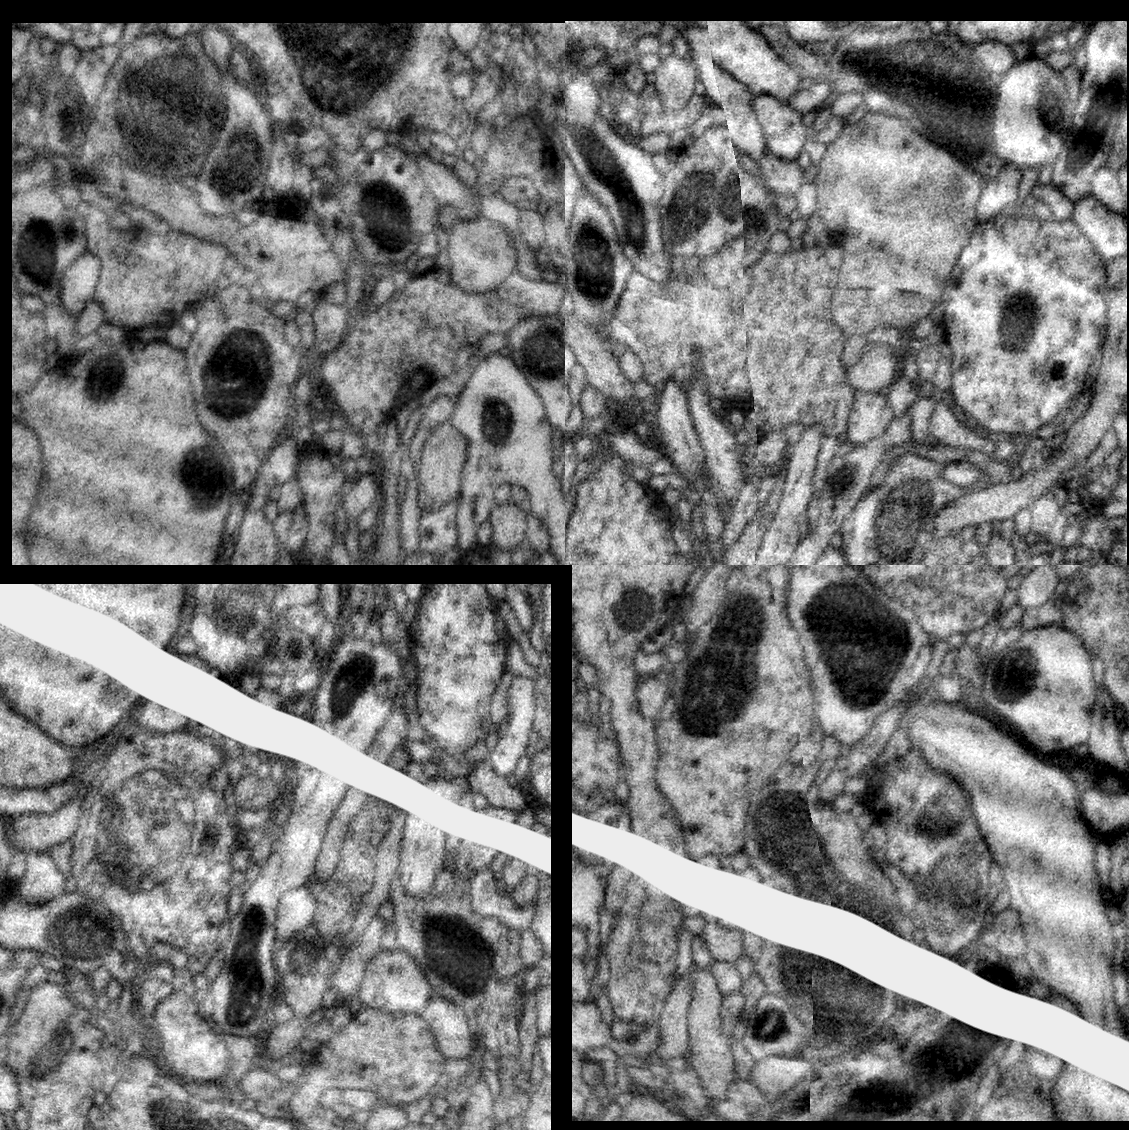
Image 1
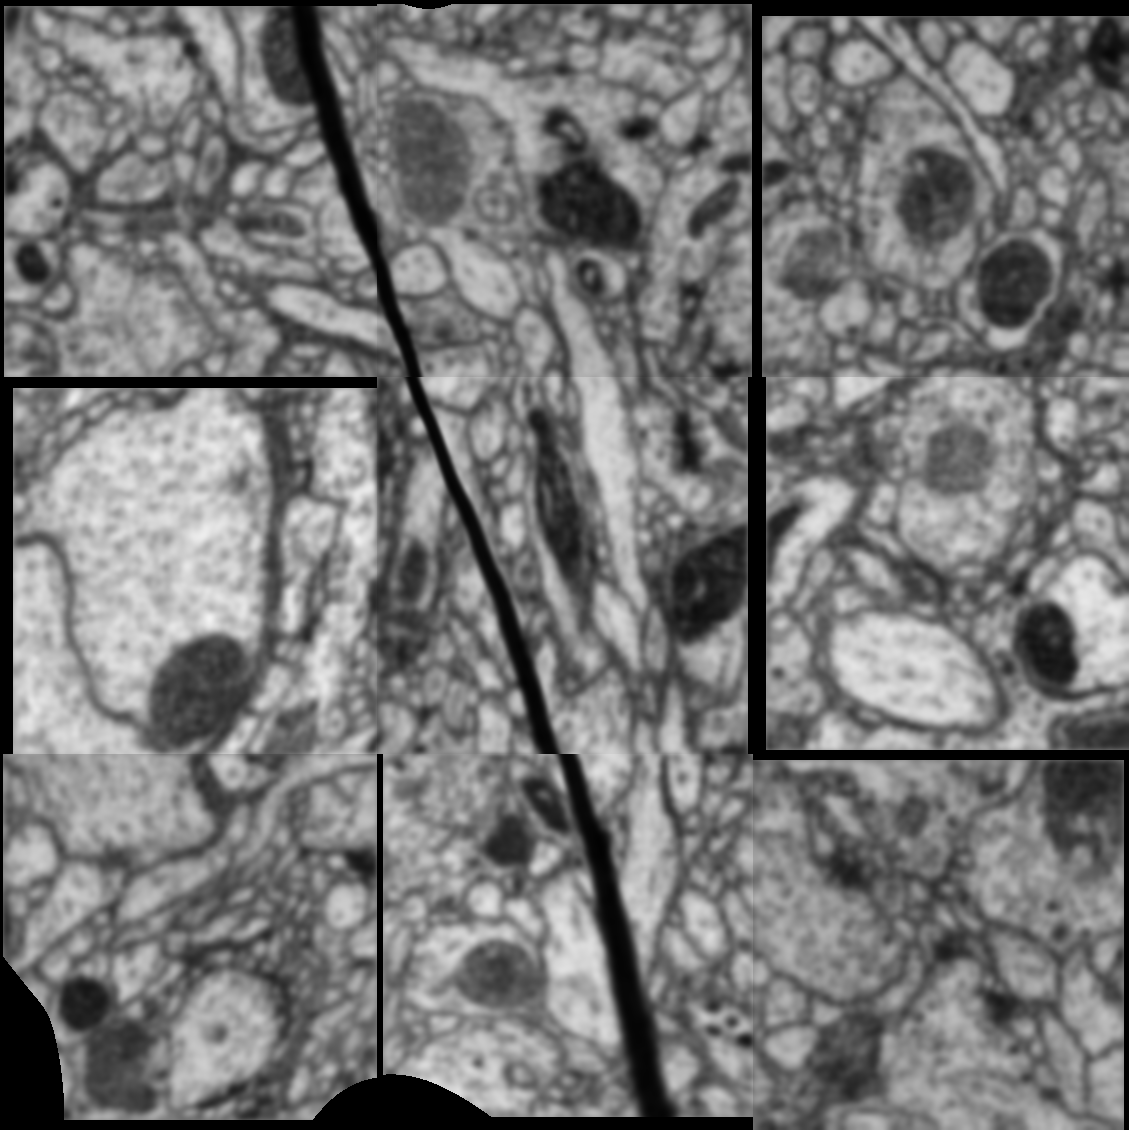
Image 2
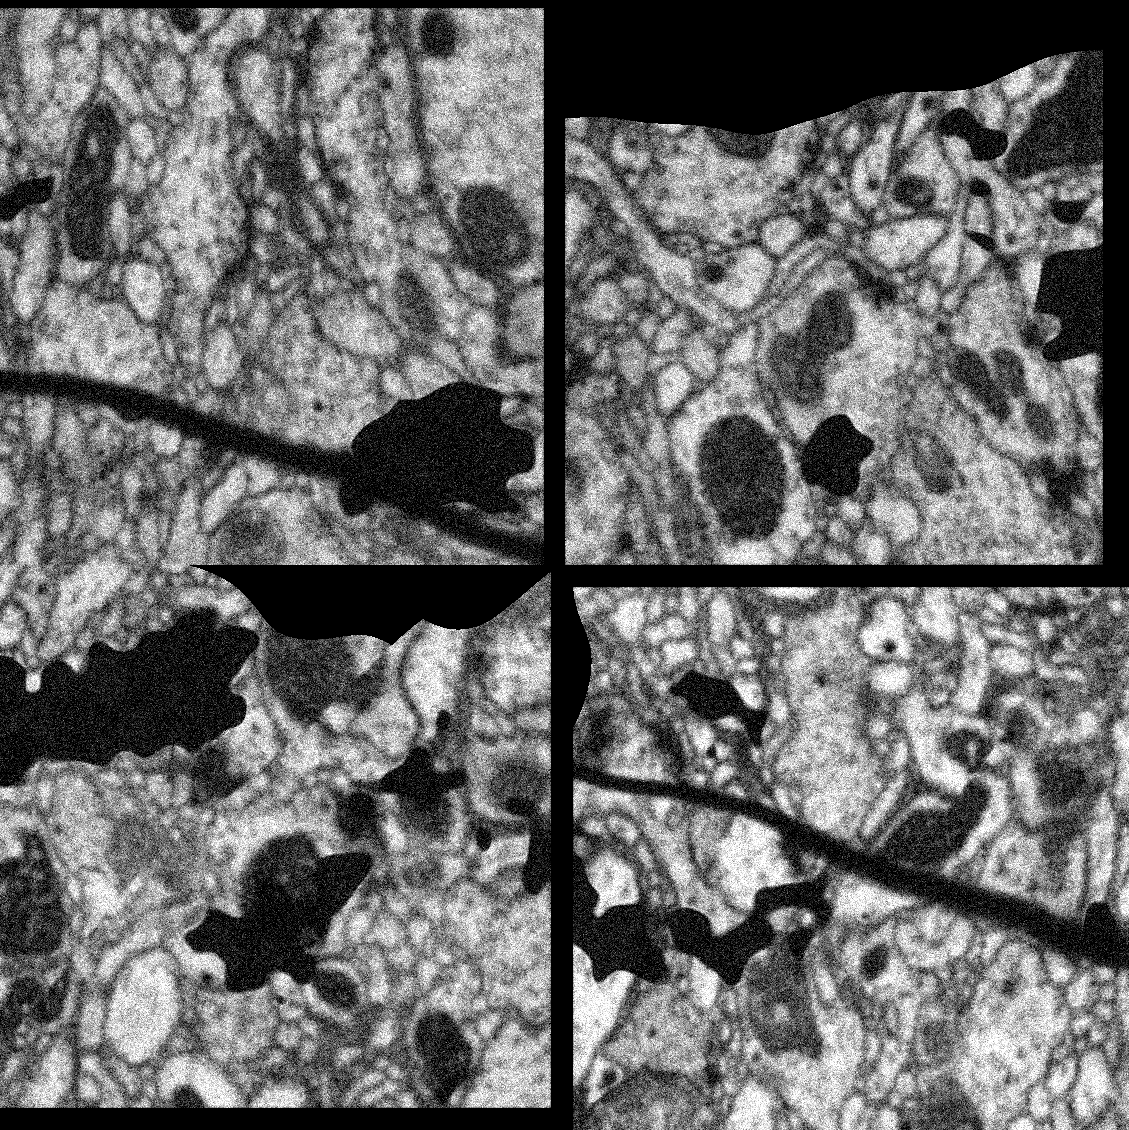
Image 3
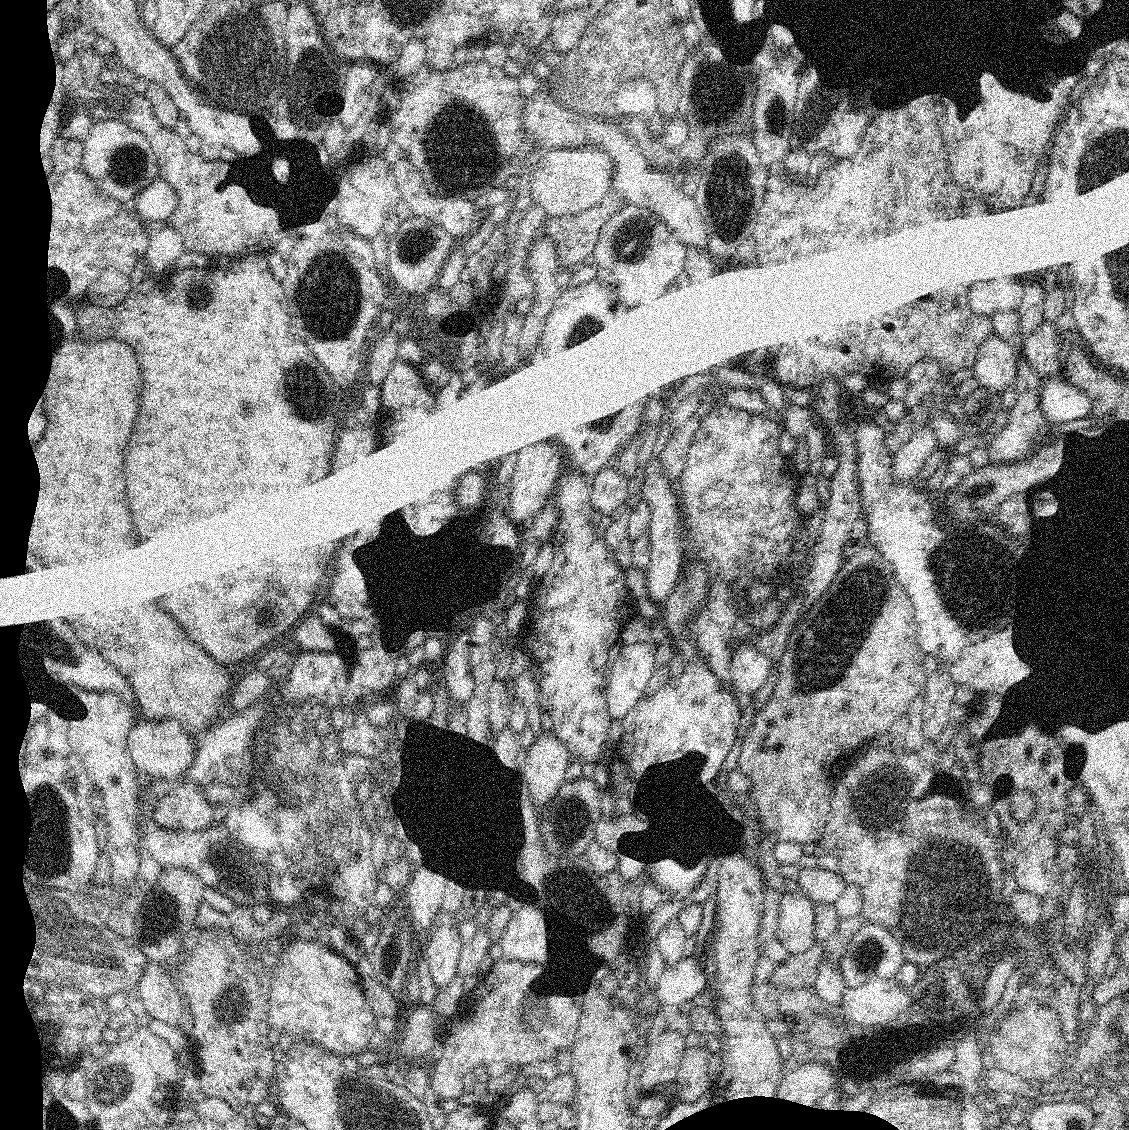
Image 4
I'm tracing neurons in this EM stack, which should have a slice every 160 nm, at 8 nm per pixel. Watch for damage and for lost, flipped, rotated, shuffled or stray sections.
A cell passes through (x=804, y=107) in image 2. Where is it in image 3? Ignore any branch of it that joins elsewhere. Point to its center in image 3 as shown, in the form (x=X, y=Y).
(x=946, y=259)

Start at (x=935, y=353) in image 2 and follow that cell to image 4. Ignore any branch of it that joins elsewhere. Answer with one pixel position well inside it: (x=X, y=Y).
(x=1040, y=349)

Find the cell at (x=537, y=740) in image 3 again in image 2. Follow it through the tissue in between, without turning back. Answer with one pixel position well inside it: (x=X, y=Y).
(x=127, y=180)

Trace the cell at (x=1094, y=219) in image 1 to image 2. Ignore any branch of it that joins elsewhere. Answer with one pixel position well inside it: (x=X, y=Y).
(x=1054, y=183)

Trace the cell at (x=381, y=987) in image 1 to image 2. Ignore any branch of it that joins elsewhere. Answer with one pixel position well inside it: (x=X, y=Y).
(x=482, y=903)

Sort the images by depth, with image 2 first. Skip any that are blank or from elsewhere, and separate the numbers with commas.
2, 3, 4, 1

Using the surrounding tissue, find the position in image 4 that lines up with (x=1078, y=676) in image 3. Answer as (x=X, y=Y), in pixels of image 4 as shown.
(x=871, y=468)

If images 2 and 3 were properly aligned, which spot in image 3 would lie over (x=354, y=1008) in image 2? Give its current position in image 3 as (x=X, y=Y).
(x=378, y=546)

